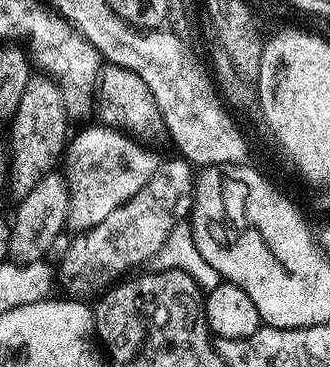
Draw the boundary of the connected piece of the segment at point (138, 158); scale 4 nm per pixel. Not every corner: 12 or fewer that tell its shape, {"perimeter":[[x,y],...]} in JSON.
{"perimeter":[[85,128],[63,153],[68,231],[99,226],[157,173],[132,135]]}

